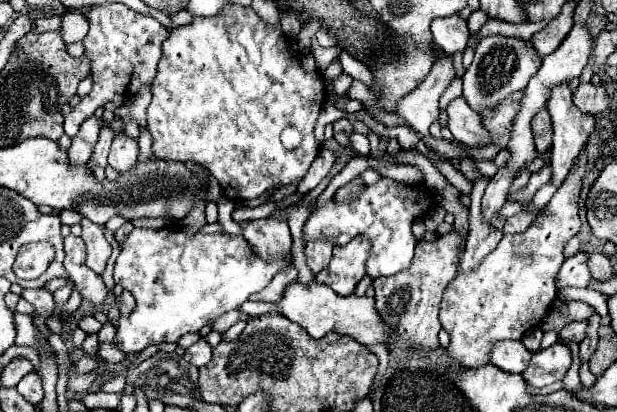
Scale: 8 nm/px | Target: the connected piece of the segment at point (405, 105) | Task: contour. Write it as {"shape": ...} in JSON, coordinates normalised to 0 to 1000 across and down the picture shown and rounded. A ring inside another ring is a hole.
{"shape":[[[731,136],[712,141],[689,199],[643,248],[640,277],[650,282],[656,301],[663,301],[676,325],[695,335],[695,306],[712,282],[712,233],[721,223],[734,189],[737,170]]]}

